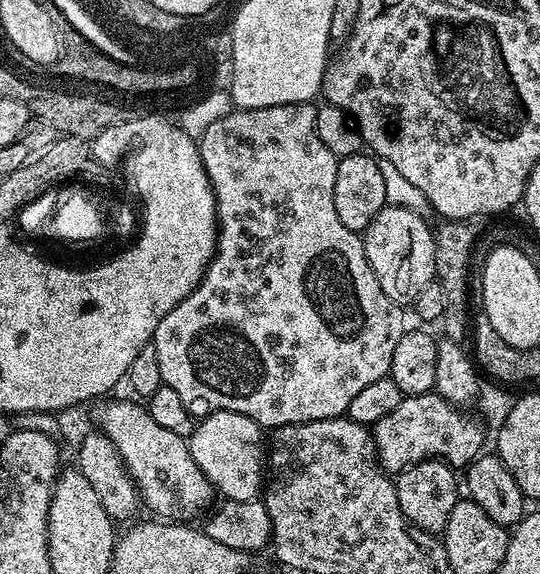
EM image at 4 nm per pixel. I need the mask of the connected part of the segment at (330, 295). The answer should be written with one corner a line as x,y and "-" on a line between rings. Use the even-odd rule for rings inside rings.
313,102
275,104
271,108
255,108
254,110
239,110
234,108
230,114
223,116
223,120
215,120
215,124
211,124
211,128
207,128
207,132
203,132
201,138
201,159
203,160
203,168
209,177
213,195
217,197
217,221
219,223
217,251
214,252
213,259
209,262
209,267
206,268
205,274
201,277
201,283
178,306
171,308
171,312
167,312
167,316
163,316
163,320
159,320
159,328
155,328
151,343
155,348
155,356
159,356
159,372
161,373
162,383
175,388
175,393
182,398
183,405
187,408
187,412
193,414
194,419
201,420
208,414
226,410
227,412
242,413
243,416
250,417
251,420
257,422
262,428
276,428
278,426
299,424
300,422
310,422
311,420
340,418
348,411
352,398
362,388
367,388
367,384
372,384
373,381
388,375
391,368
391,356
395,356
395,347
398,346
401,337
405,335
407,323
405,323
405,314
401,311
404,309
398,303
392,302
387,296
387,292
383,292
383,288
379,288
379,280
375,280
375,272
371,272
371,264
367,264
365,243
362,235
356,230
347,228
347,224
343,224
343,220
339,220
339,216
335,213
333,189
335,188
335,172
337,171
339,159
336,154
331,152
331,148
327,148
327,144
323,144
323,140
319,136
319,132
317,131
317,111
318,107

